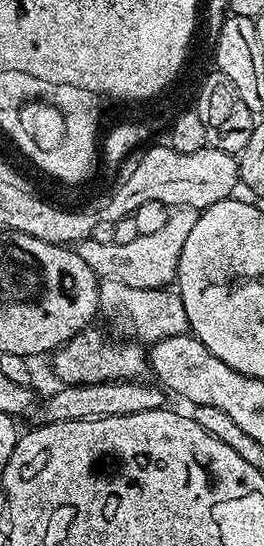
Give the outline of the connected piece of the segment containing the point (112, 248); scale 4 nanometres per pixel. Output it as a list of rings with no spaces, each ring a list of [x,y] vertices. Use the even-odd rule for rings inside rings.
[[[172,207],[167,213],[165,226],[154,234],[139,234],[133,242],[117,242],[110,238],[95,240],[88,238],[74,245],[74,252],[93,270],[100,281],[115,280],[116,285],[124,284],[134,288],[165,288],[176,283],[179,275],[179,259],[185,246],[185,238],[197,226],[200,209]]]

